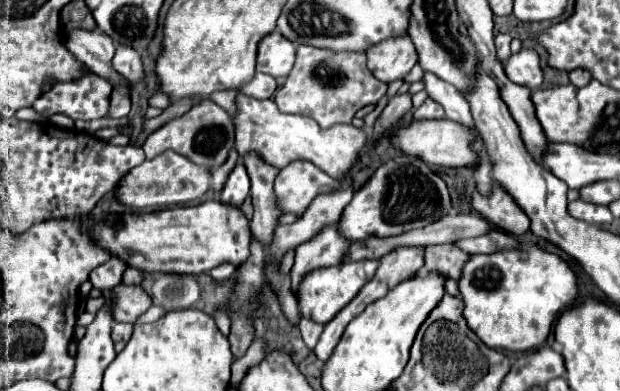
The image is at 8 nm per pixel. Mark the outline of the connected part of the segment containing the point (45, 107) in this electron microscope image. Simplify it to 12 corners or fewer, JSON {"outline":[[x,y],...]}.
{"outline":[[102,77],[56,83],[32,109],[102,119],[112,85]]}

